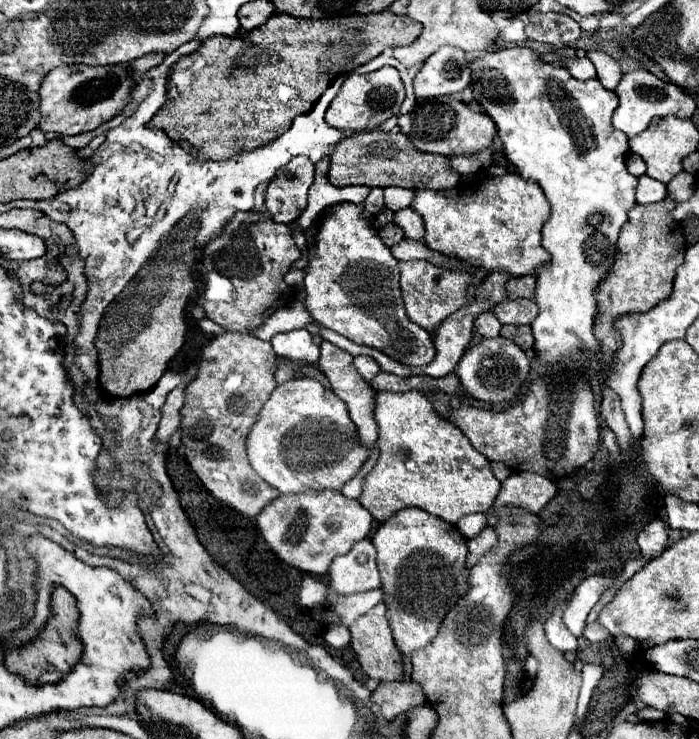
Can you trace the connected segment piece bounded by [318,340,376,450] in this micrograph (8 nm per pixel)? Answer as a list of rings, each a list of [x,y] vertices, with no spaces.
[[[322,340],[322,344],[320,344],[320,360],[318,360],[318,366],[320,366],[320,370],[326,374],[326,378],[330,380],[332,392],[334,392],[340,400],[346,402],[348,412],[350,412],[350,418],[352,418],[352,422],[356,424],[360,444],[364,444],[364,448],[372,450],[374,444],[376,444],[374,388],[372,388],[364,378],[360,378],[360,374],[354,370],[354,366],[352,366],[352,356],[350,356],[346,350],[342,350],[342,348],[326,342],[326,340]]]

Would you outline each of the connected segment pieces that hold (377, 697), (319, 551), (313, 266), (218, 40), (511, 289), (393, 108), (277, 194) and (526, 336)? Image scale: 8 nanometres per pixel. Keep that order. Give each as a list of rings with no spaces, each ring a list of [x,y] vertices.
[[[388,682],[388,686],[378,686],[372,692],[372,702],[380,706],[382,718],[392,720],[398,714],[404,714],[412,706],[426,704],[424,694],[416,682]]]
[[[336,490],[278,496],[256,516],[262,538],[274,554],[286,564],[314,576],[326,574],[336,556],[346,554],[354,542],[366,538],[372,520],[372,514],[358,500],[350,500]]]
[[[372,188],[362,204],[342,202],[342,204],[328,206],[324,210],[324,214],[318,222],[318,232],[314,236],[316,254],[308,254],[308,266],[304,268],[306,308],[316,322],[336,330],[338,334],[346,336],[348,340],[352,340],[356,344],[366,344],[366,346],[378,348],[380,352],[384,352],[386,356],[394,358],[400,364],[422,366],[422,364],[428,364],[424,360],[434,358],[436,350],[434,350],[430,334],[406,316],[398,270],[396,270],[398,260],[392,256],[390,248],[384,246],[384,242],[380,240],[378,232],[372,226],[372,218],[382,208],[384,208],[382,188]]]
[[[390,10],[386,12],[380,12],[380,14],[360,14],[360,16],[340,16],[340,18],[322,18],[322,20],[312,20],[312,18],[294,18],[294,16],[288,16],[288,14],[272,14],[268,18],[268,22],[264,22],[262,26],[250,30],[250,32],[240,32],[238,36],[212,36],[208,40],[202,40],[198,50],[188,54],[188,56],[182,56],[172,68],[170,68],[170,76],[168,76],[168,84],[166,84],[166,102],[164,106],[154,114],[152,122],[148,124],[150,128],[164,128],[166,134],[170,136],[172,142],[178,142],[180,146],[184,146],[184,150],[190,150],[196,154],[196,158],[202,158],[202,160],[228,160],[232,156],[238,156],[242,154],[244,150],[254,150],[254,148],[260,148],[260,146],[266,146],[270,144],[274,138],[278,138],[282,132],[286,132],[292,124],[292,120],[298,116],[298,114],[306,114],[312,110],[312,106],[318,102],[318,98],[324,94],[324,90],[330,86],[330,82],[334,80],[334,76],[338,74],[348,74],[352,72],[354,68],[370,62],[372,58],[376,58],[384,48],[392,48],[392,46],[408,46],[412,44],[418,36],[420,36],[422,28],[418,26],[418,22],[410,20],[408,16],[398,16]]]
[[[520,276],[520,278],[510,278],[506,284],[508,298],[532,298],[534,294],[534,276]]]
[[[384,66],[370,74],[350,74],[332,104],[326,110],[326,122],[332,128],[344,132],[364,132],[376,130],[382,122],[396,116],[400,112],[400,104],[404,102],[404,86],[398,76],[398,70],[392,66]]]
[[[296,156],[278,168],[264,190],[264,202],[274,222],[292,224],[306,208],[308,188],[314,182],[314,162],[308,156]]]
[[[504,324],[500,330],[500,336],[514,340],[524,352],[530,352],[534,348],[534,338],[532,338],[532,328],[530,326],[510,326]]]

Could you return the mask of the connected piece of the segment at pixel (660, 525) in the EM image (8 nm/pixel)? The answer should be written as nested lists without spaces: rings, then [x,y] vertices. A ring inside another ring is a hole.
[[[652,520],[640,534],[638,534],[638,546],[640,546],[640,554],[646,560],[652,560],[656,556],[660,556],[666,550],[668,544],[668,530],[666,524],[662,520]]]

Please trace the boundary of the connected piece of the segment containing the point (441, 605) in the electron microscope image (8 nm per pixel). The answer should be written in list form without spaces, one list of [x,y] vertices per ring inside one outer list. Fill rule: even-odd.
[[[404,508],[390,516],[372,536],[372,544],[378,550],[378,570],[384,602],[388,606],[386,616],[390,620],[394,642],[402,654],[404,680],[410,680],[410,654],[436,638],[448,610],[452,610],[452,606],[468,592],[468,546],[454,524],[420,508]]]

